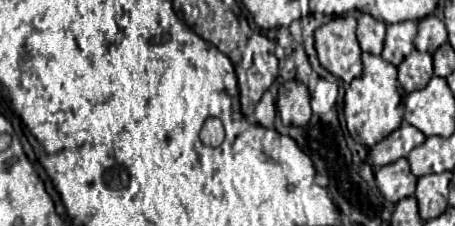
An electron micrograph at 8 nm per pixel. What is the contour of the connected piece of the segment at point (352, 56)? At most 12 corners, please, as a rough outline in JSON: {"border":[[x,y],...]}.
{"border":[[354,17],[316,29],[320,65],[350,83],[362,73]]}

